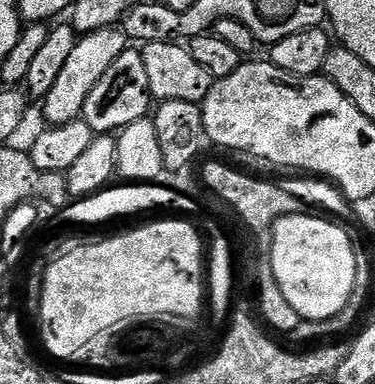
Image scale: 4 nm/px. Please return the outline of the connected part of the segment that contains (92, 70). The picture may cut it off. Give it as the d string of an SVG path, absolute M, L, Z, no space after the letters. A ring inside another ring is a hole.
M122 28L98 29L92 33L84 33L76 40L73 52L65 67L61 67L61 75L53 82L53 88L42 102L43 117L52 126L64 125L70 121L78 121L82 118L85 99L93 92L93 87L101 80L101 75L109 71L109 67L116 61L117 55L121 55L128 49L129 42Z

